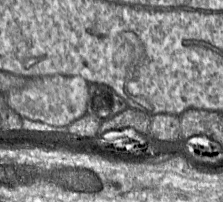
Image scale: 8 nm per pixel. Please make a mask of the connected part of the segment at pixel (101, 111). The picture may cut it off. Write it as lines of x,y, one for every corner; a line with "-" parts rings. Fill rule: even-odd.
89,83
87,100
88,114
104,120
122,112
127,107
127,102
108,85

